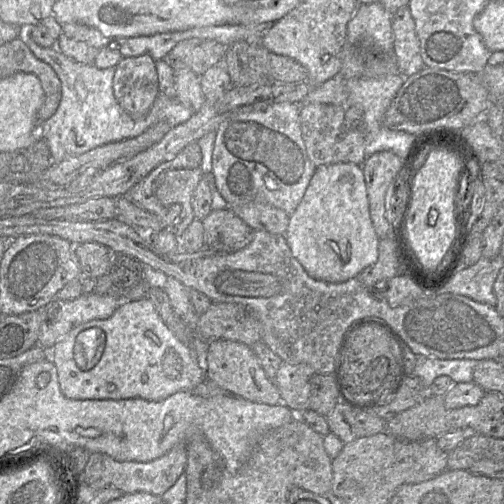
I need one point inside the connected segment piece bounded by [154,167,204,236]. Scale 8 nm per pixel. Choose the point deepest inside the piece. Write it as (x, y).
(174, 186)

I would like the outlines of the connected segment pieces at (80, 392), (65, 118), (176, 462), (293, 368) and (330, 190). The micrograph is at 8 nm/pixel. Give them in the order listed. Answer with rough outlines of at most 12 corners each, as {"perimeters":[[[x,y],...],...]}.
{"perimeters":[[[148,297],[73,328],[69,399],[163,400],[207,380]],[[20,36],[56,72],[61,100],[37,134],[51,161],[135,138],[194,112],[159,92],[133,119],[113,90],[116,67],[83,64]],[[176,445],[149,462],[90,454],[81,476],[93,489],[161,496],[185,472]],[[284,363],[274,380],[294,413],[310,409],[306,364]],[[362,165],[318,166],[285,238],[308,275],[376,263]]]}

